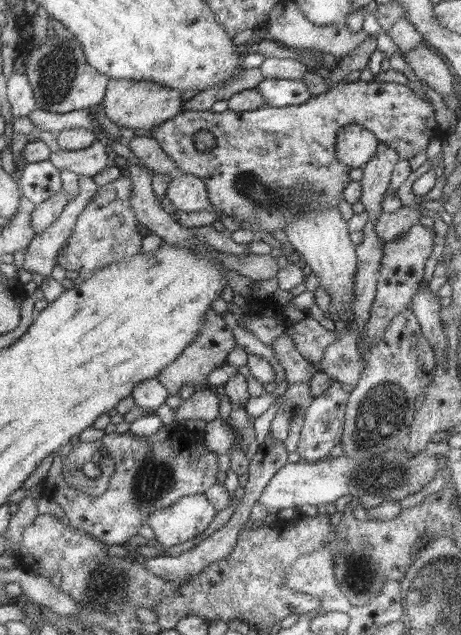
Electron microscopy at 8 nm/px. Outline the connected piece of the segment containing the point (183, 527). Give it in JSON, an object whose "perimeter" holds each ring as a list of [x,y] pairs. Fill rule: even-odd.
{"perimeter":[[[187,496],[175,505],[157,510],[146,523],[155,532],[154,541],[173,547],[203,533],[215,517],[215,507],[205,497]]]}

